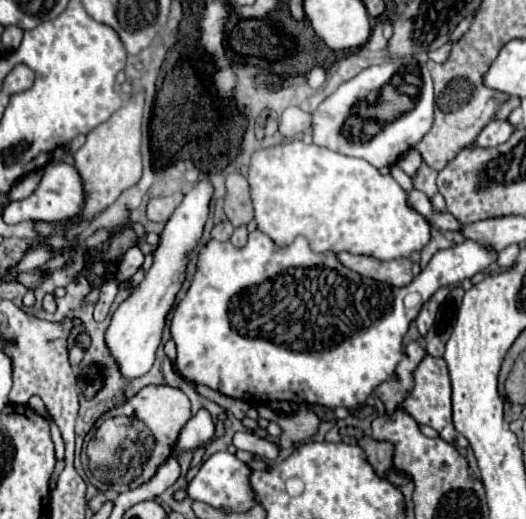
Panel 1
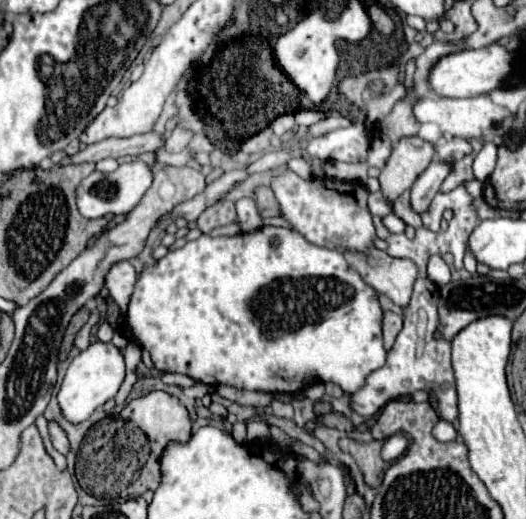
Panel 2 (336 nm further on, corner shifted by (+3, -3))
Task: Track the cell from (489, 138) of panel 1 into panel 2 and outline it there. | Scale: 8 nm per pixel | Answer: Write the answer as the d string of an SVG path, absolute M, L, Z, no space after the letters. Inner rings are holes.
M431 163L417 177L417 181L411 185L411 209L415 213L421 215L423 211L427 211L429 203L433 201L435 193L439 191L439 185L449 175L449 171L451 171L449 163Z

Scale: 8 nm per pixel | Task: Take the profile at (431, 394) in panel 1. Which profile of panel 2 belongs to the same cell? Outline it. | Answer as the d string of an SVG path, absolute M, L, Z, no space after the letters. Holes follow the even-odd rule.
M419 277L415 281L411 303L405 309L403 329L399 331L393 347L387 351L385 369L381 367L371 375L367 375L365 385L349 395L349 407L355 413L373 417L383 409L387 401L403 395L413 395L413 391L425 389L437 401L441 419L453 421L457 417L457 391L451 369L451 341L447 339L435 341L434 333L439 322L437 308L439 301L429 301L429 295L439 295L437 285L427 277Z

